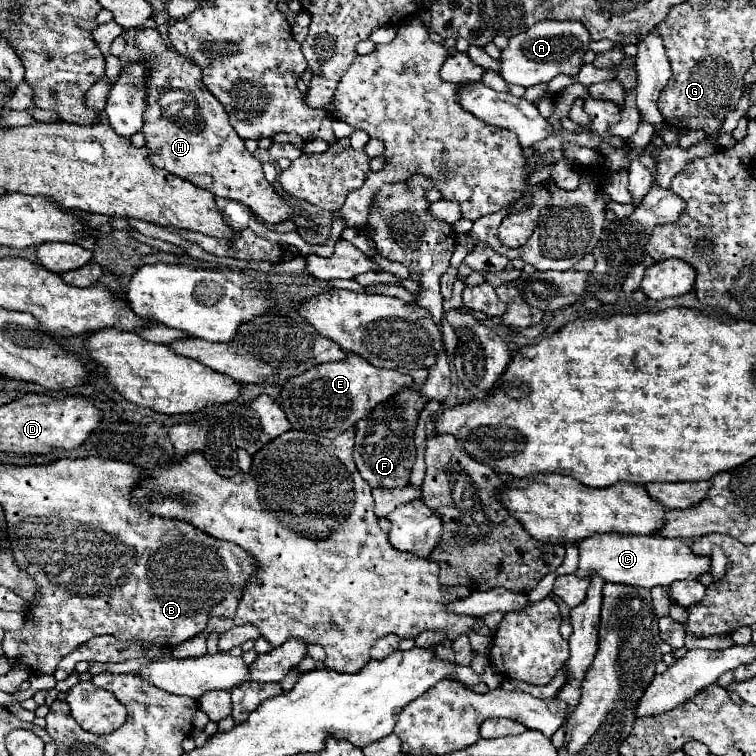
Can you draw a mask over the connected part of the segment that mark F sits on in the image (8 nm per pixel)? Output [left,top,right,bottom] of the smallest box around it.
[353,390,427,488]

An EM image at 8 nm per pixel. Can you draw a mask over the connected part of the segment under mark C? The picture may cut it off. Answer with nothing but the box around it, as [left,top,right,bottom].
[577,534,711,586]

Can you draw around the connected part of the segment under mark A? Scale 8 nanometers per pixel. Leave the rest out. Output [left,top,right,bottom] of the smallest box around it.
[501,20,591,88]

